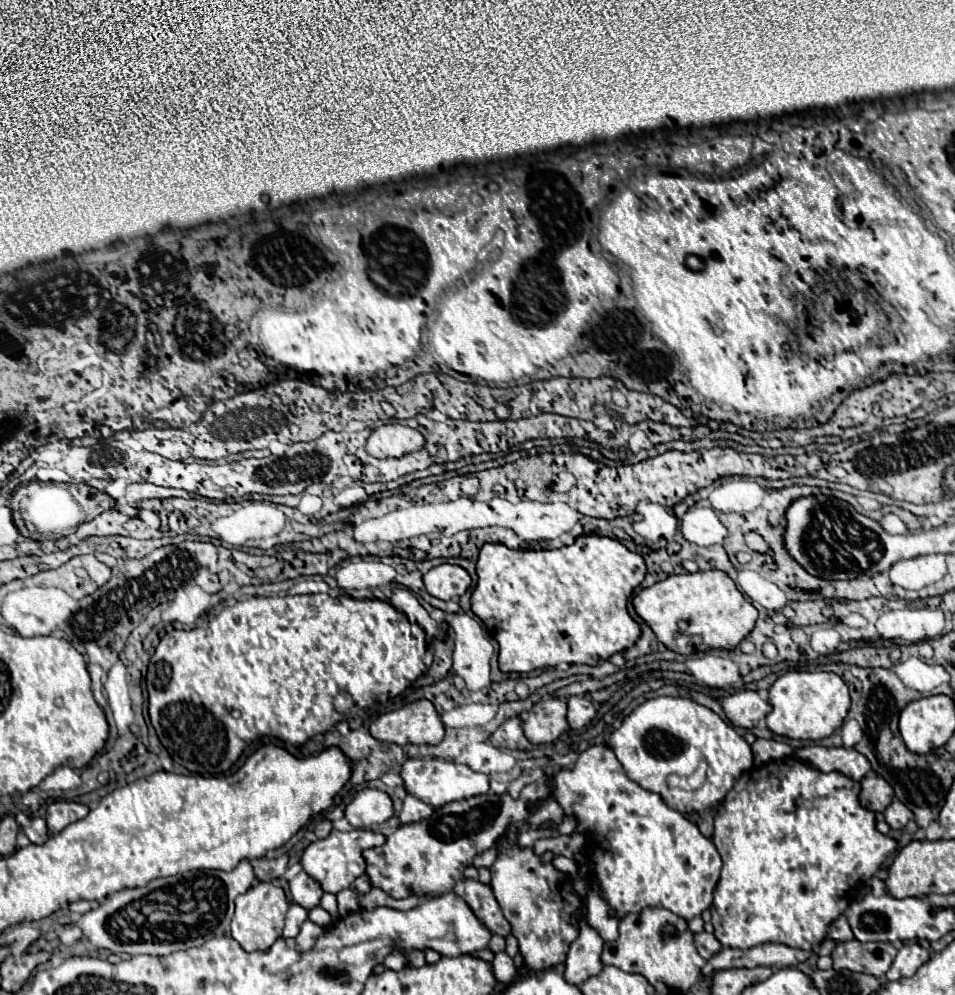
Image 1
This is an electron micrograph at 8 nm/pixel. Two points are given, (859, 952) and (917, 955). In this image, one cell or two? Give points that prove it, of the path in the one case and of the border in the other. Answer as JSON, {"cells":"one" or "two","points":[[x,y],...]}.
{"cells":"two","points":[[885,979],[887,971],[891,968],[891,965],[893,964],[895,957],[897,956],[898,947]]}

